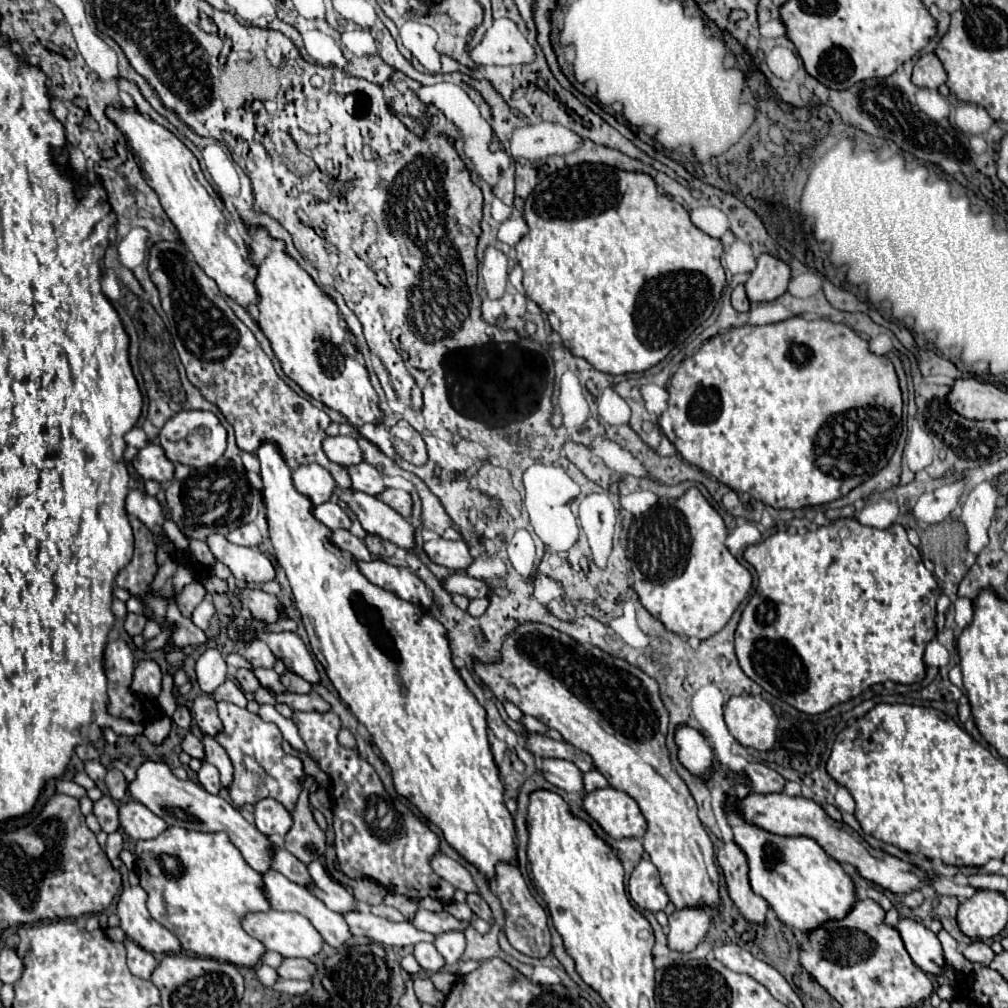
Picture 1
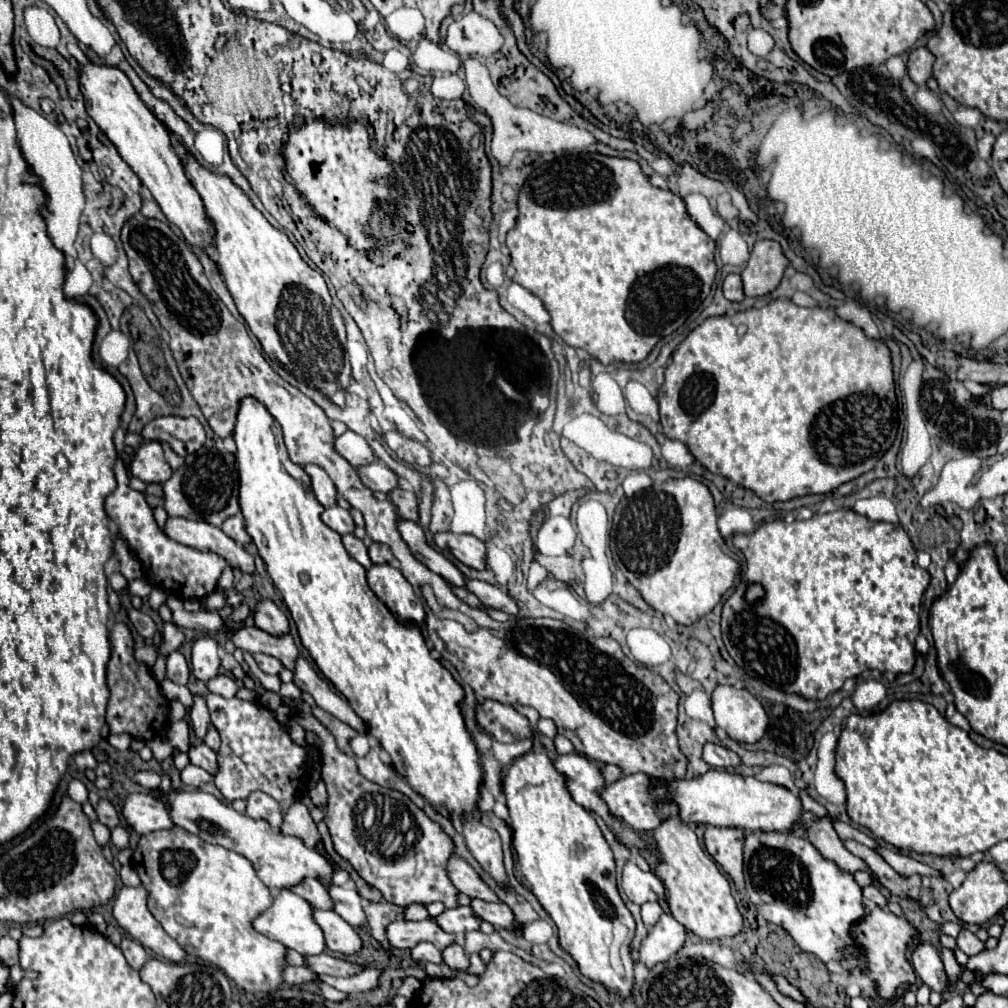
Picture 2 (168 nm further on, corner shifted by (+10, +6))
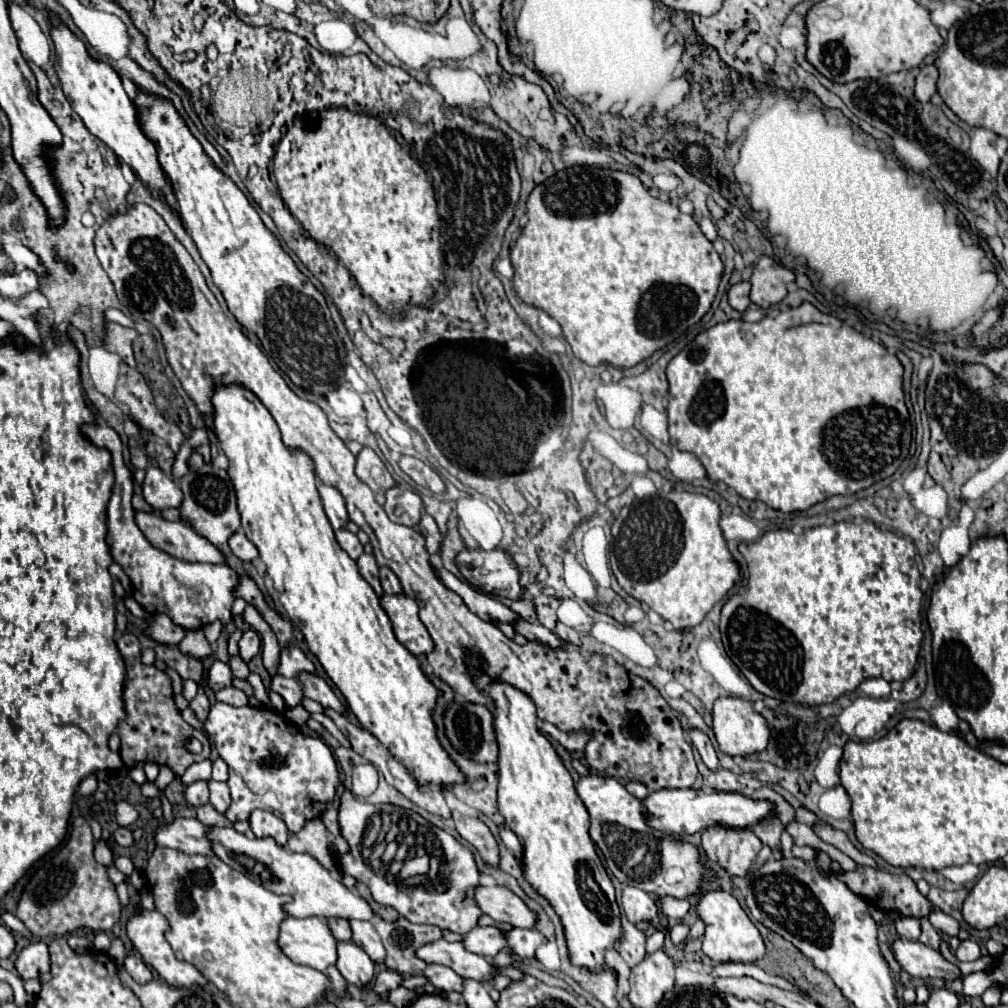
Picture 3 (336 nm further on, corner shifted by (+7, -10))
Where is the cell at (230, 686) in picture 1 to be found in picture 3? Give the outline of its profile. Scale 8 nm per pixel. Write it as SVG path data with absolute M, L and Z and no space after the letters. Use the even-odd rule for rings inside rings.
M226 686L226 688L218 690L216 692L216 700L224 702L224 704L230 704L230 706L236 706L236 708L248 704L248 696L242 690L234 688L234 686Z

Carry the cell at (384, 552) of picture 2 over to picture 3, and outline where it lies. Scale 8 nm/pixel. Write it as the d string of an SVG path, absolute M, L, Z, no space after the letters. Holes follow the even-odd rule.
M382 566L382 568L380 568L380 582L382 582L382 588L384 588L384 592L386 592L386 594L402 592L400 582L398 582L398 578L396 578L396 574L394 574L390 568L386 568L386 566Z

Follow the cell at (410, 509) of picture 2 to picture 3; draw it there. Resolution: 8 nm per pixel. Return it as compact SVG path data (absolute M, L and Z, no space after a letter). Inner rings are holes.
M424 512L422 518L420 518L420 522L414 526L414 530L424 536L424 540L426 540L426 550L428 550L430 554L438 554L440 542L442 542L442 534L440 534L440 530L438 530L434 518Z

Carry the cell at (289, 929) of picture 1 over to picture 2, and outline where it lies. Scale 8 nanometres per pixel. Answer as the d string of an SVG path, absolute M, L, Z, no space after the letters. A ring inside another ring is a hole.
M281 890L277 896L275 896L275 902L269 910L265 910L261 916L255 918L253 922L255 930L261 932L263 936L271 938L271 940L277 940L281 944L285 944L287 948L291 950L297 950L299 954L303 956L315 956L315 954L323 954L325 950L325 938L323 938L323 930L319 928L319 924L313 920L313 906L293 894L291 890Z

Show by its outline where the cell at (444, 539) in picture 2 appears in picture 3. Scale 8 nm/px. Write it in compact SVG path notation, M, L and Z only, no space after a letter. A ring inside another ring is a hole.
M462 550L456 556L456 566L468 584L474 588L506 598L520 598L520 582L518 568L510 564L512 556L504 550Z

